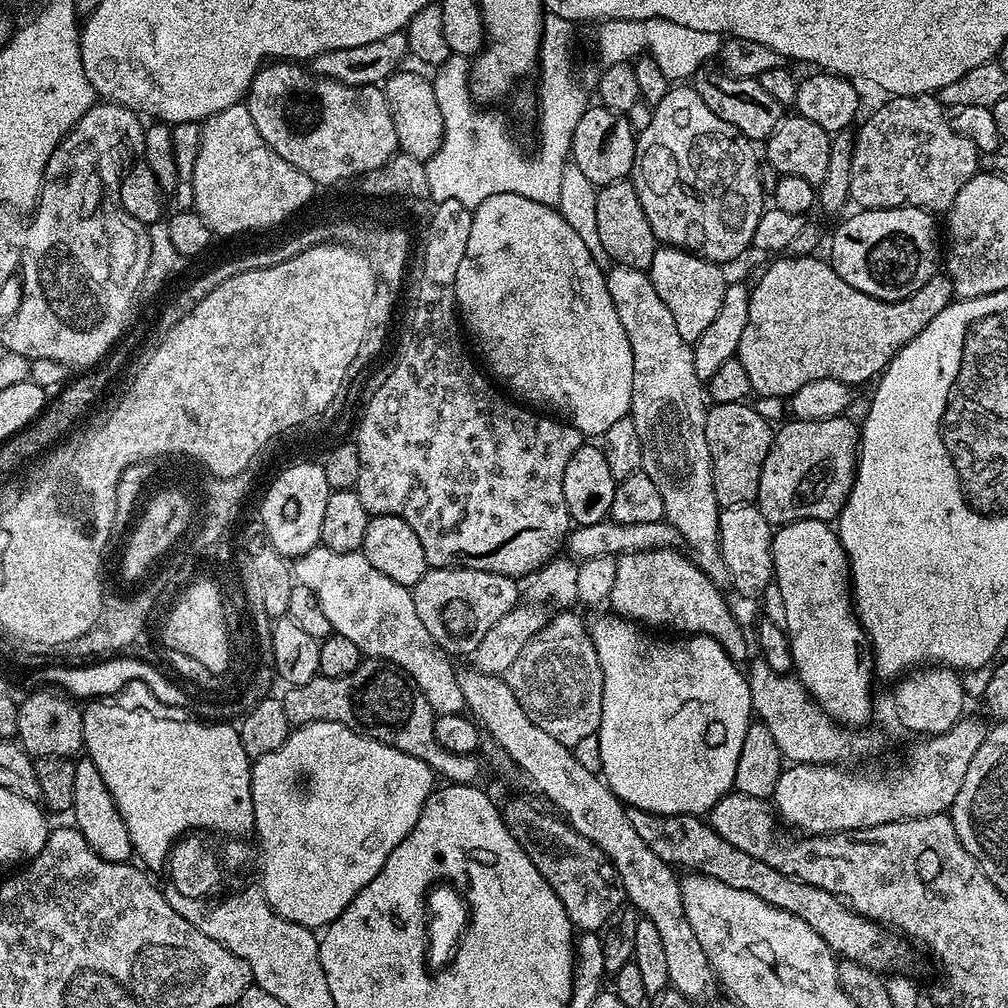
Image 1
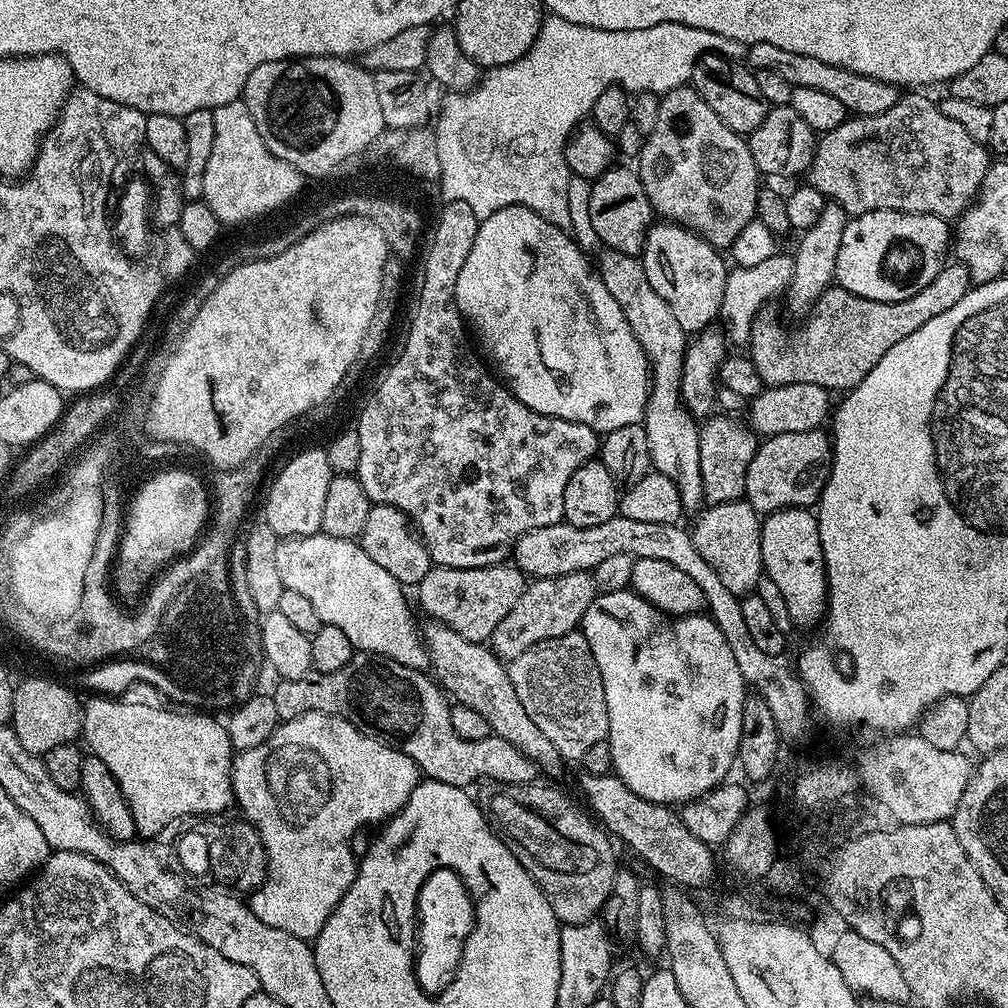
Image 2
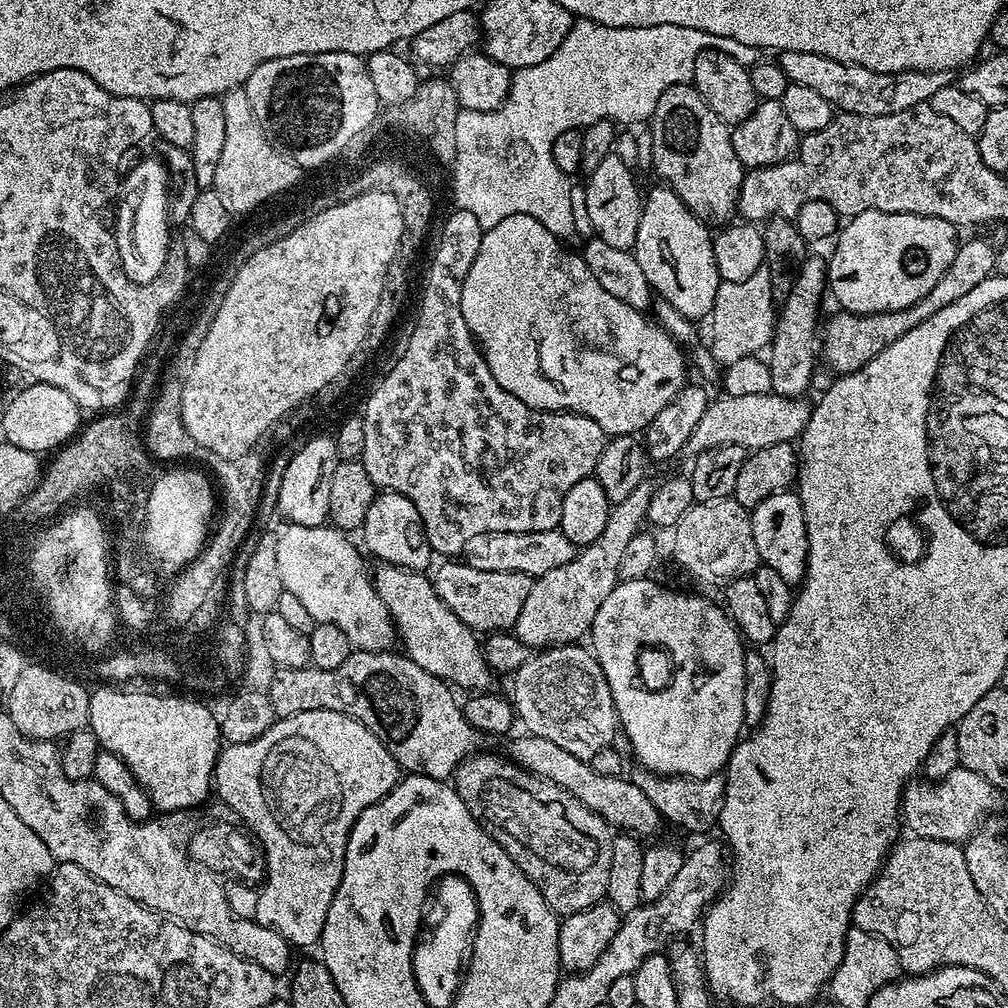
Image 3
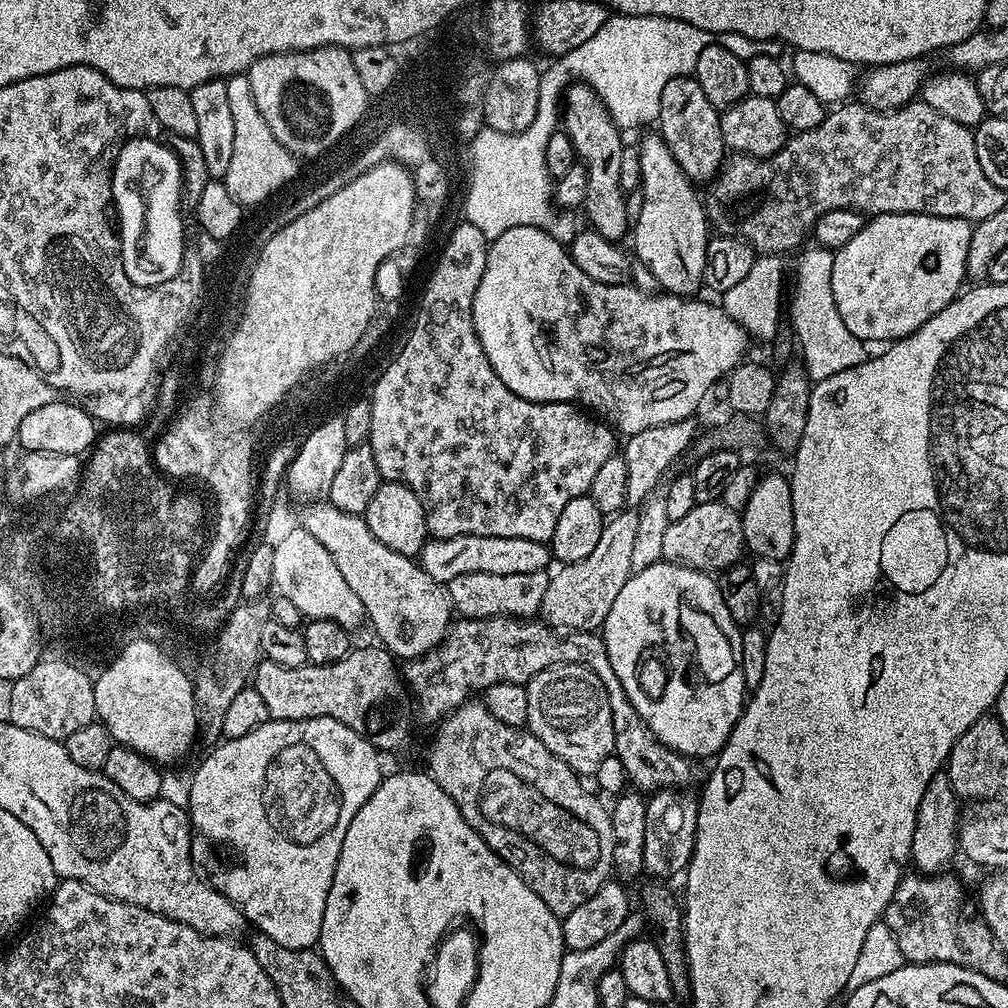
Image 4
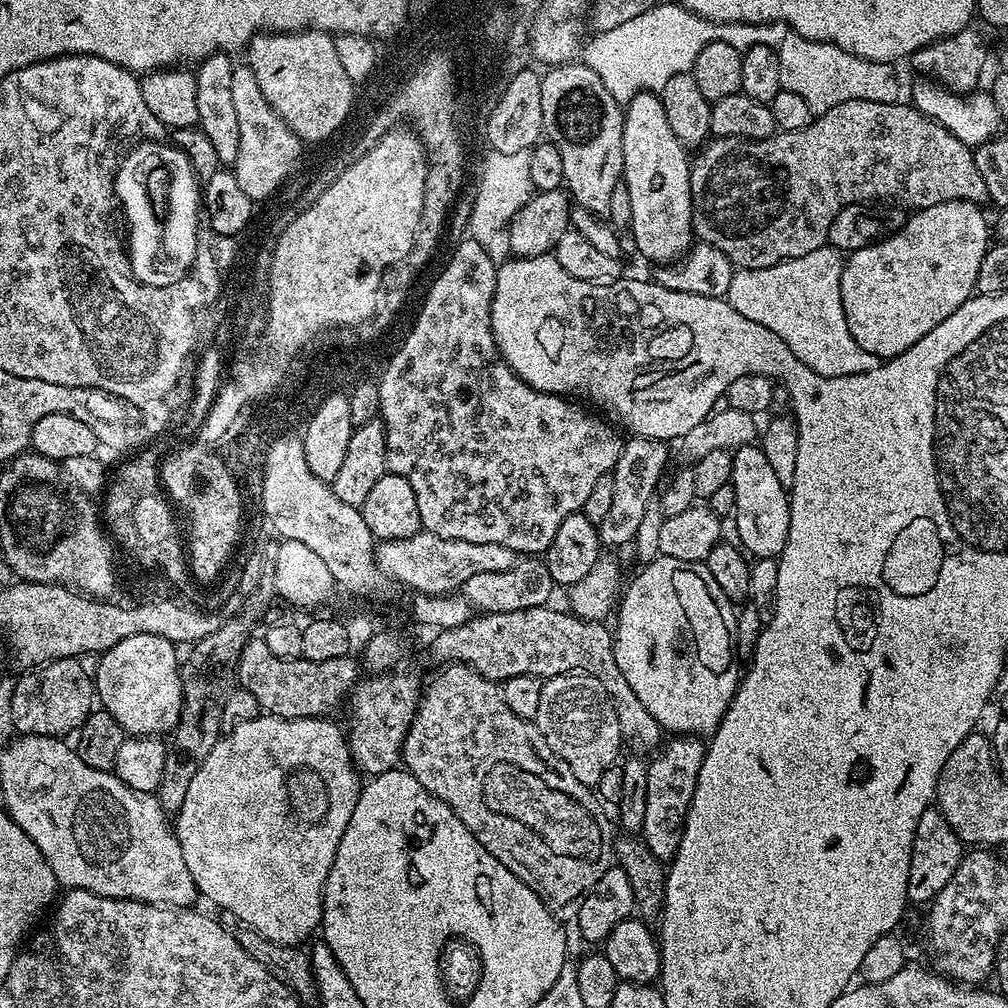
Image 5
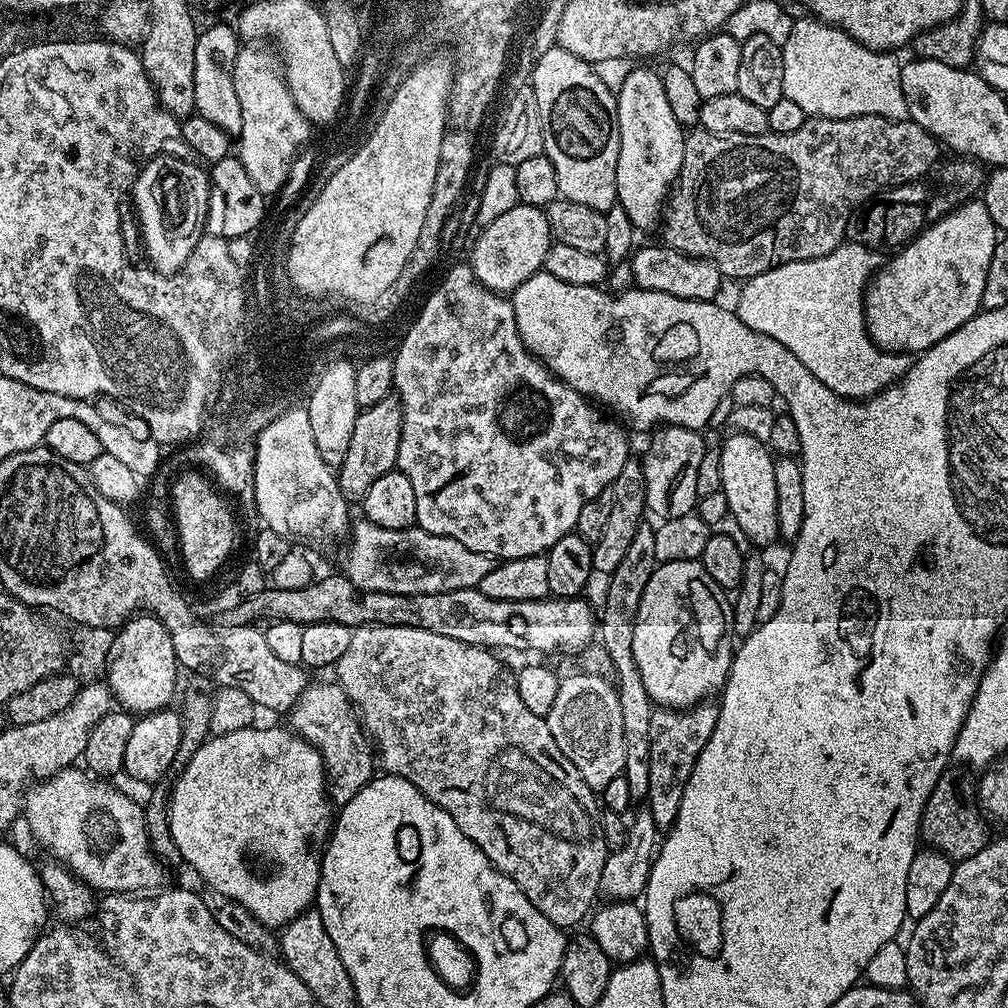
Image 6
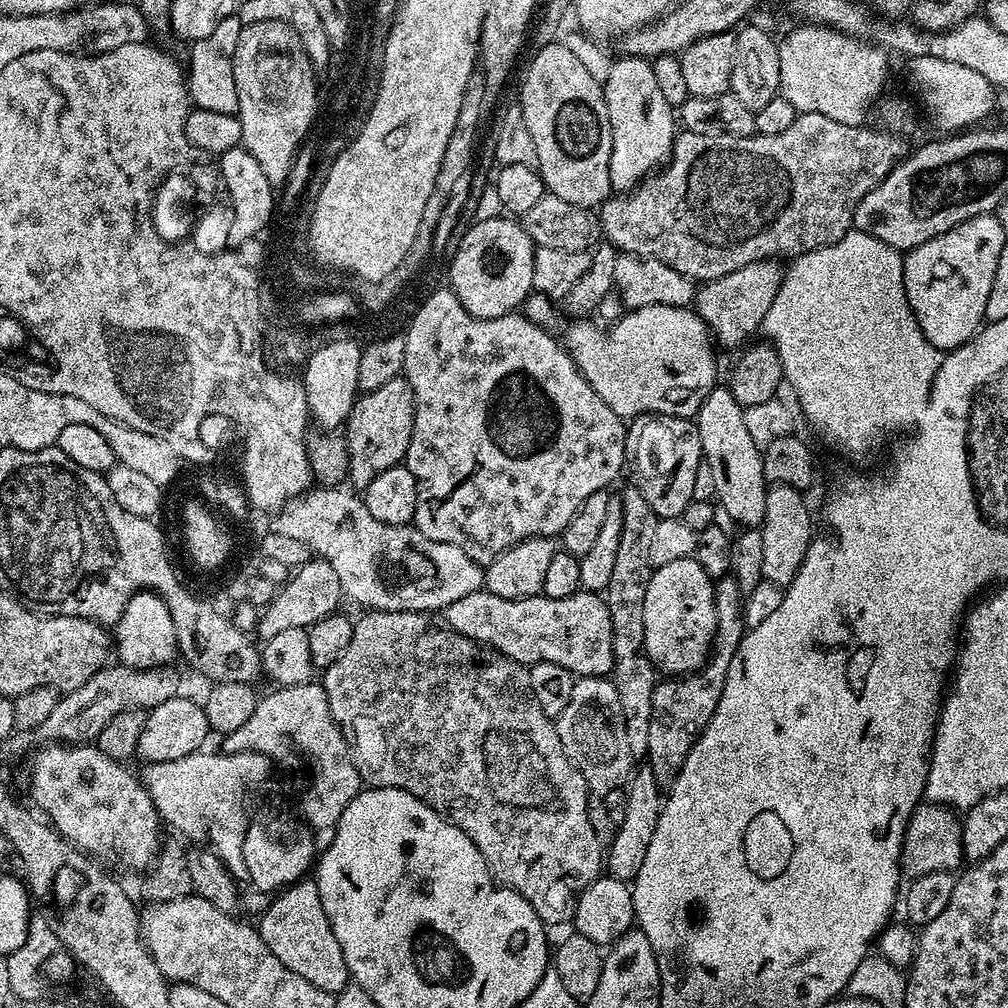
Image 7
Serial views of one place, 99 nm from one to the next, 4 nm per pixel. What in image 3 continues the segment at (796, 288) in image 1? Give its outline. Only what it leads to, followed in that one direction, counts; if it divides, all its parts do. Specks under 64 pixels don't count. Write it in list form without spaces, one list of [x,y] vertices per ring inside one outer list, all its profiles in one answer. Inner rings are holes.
[[[968,240],[959,245],[954,254],[954,262],[946,270],[946,274],[938,280],[934,290],[906,310],[897,312],[883,312],[882,314],[870,314],[869,316],[855,316],[852,312],[837,311],[837,316],[827,324],[822,332],[822,360],[833,368],[833,373],[847,374],[857,372],[862,366],[866,366],[886,346],[898,342],[902,334],[910,334],[914,326],[926,322],[938,310],[946,310],[946,306],[954,306],[958,298],[970,294],[978,282],[986,282],[996,270],[997,245],[988,240]]]

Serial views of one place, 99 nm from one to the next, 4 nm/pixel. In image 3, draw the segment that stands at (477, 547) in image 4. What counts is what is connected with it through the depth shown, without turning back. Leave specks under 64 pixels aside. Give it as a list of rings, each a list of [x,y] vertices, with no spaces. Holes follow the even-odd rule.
[[[558,530],[492,532],[489,536],[470,538],[466,549],[466,563],[474,566],[474,570],[513,572],[535,578],[546,574],[546,570],[566,566],[566,562],[570,562],[576,557],[577,551],[578,545],[570,542],[570,538],[566,538],[566,534],[562,534]]]

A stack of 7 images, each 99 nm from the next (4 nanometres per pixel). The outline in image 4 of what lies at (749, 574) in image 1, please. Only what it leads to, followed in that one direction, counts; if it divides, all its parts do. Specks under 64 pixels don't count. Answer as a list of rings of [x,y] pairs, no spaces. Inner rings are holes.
[[[722,502],[711,504],[696,503],[690,514],[673,520],[666,526],[662,541],[662,554],[669,564],[685,564],[688,568],[697,568],[699,572],[719,573],[732,564],[741,563],[745,555],[744,531],[740,521],[741,513],[730,510]]]

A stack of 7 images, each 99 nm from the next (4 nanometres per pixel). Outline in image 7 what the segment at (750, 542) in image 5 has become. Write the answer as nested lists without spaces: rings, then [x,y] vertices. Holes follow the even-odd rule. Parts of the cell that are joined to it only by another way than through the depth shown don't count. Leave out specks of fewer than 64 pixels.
[[[717,386],[705,398],[694,417],[698,438],[704,451],[703,463],[710,466],[714,477],[715,499],[719,507],[736,524],[745,529],[755,529],[764,523],[766,494],[769,485],[763,474],[762,450],[746,431],[744,409],[734,402],[727,386]]]

